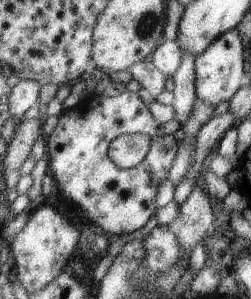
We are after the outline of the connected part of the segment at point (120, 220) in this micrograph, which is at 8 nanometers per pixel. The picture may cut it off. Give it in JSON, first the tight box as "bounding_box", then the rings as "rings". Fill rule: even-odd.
{"bounding_box":[46,89,179,238],"rings":[[[127,89],[115,97],[96,95],[82,99],[57,117],[46,146],[47,174],[57,182],[64,198],[78,206],[109,238],[142,230],[158,210],[158,190],[169,178],[174,164],[170,155],[179,144],[173,135],[162,136],[161,125],[137,92]],[[134,133],[152,136],[150,152],[138,166],[120,168],[110,158],[110,146],[119,136]]]}

